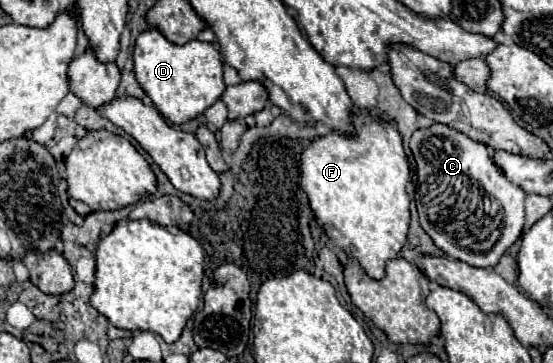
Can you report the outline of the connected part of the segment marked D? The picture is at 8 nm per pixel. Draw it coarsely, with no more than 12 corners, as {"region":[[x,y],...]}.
{"region":[[150,28],[136,38],[134,70],[174,126],[224,92],[210,42],[176,46]]}

